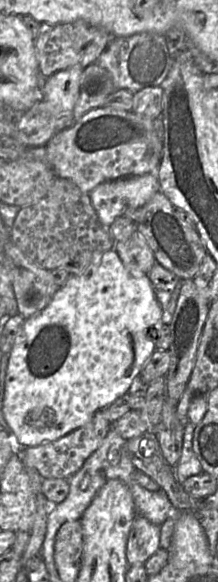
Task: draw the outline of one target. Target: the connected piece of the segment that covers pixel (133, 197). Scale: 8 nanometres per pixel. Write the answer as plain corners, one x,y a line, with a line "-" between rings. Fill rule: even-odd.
149,173
100,183
90,199
100,221
110,226
128,209
144,206
159,190
156,173

